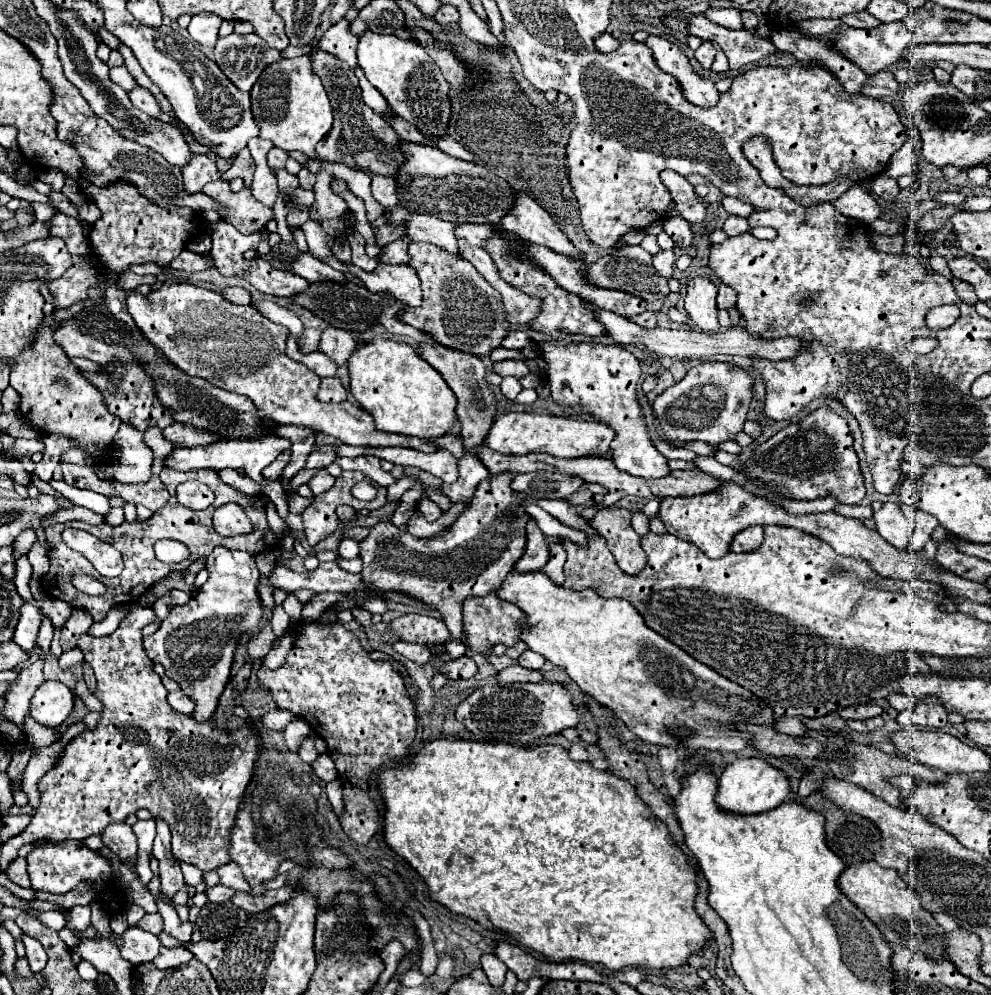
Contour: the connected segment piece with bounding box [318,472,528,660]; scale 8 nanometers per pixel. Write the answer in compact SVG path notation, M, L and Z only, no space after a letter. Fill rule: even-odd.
M506 472L504 476L492 476L490 480L480 482L470 508L466 508L452 526L432 538L414 538L396 528L390 520L374 524L360 542L360 558L364 562L362 582L366 588L356 590L354 596L348 594L344 602L326 608L318 622L338 622L336 614L344 608L352 610L358 604L358 598L378 598L378 594L384 598L386 592L400 592L440 612L448 630L456 636L456 640L445 644L448 656L452 660L464 656L466 646L460 642L460 602L468 596L486 596L492 590L498 590L526 546L528 514L524 512L524 496L510 490L510 480L512 474Z

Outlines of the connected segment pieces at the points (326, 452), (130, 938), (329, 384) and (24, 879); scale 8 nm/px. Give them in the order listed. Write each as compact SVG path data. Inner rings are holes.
M322 446L318 450L314 450L310 456L308 456L308 462L304 468L324 468L328 464L332 464L336 458L334 454L334 448L332 446Z
M130 926L124 934L122 934L122 948L120 954L122 958L126 958L128 962L142 964L142 962L152 962L154 956L160 950L160 940L158 936L138 928L138 926Z
M330 376L330 378L322 378L318 396L324 402L344 402L346 400L346 390L344 390L338 376Z
M16 858L10 862L8 870L6 870L6 876L18 884L18 886L24 886L24 888L30 888L30 880L28 880L28 872L26 872L26 860L24 858Z

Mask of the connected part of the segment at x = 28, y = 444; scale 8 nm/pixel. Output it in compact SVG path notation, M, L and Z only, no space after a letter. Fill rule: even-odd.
M16 438L14 440L14 446L8 454L2 454L6 458L12 458L12 460L20 460L20 458L30 458L34 452L42 452L44 450L44 444L40 440L26 440L26 438Z

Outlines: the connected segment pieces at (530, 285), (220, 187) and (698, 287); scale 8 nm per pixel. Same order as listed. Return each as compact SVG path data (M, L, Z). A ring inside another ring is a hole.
M492 240L492 244L488 244L488 254L492 256L494 264L498 266L500 276L510 282L512 286L516 286L518 290L542 298L542 312L538 314L536 320L530 322L532 328L548 332L552 338L556 338L560 332L570 332L570 334L586 334L586 336L600 336L604 334L604 328L600 328L600 324L596 324L596 318L582 308L582 300L580 296L560 288L550 276L544 276L544 272L536 272L536 268L532 268L532 264L514 264L512 260L504 260L504 240Z
M218 180L218 182L208 182L202 188L202 192L212 196L226 208L224 218L232 222L242 234L258 232L274 216L272 208L264 206L260 200L252 196L252 188L242 188L240 192L234 192L228 180Z
M694 276L688 282L684 308L690 316L690 320L702 330L702 332L718 332L718 306L716 306L716 294L718 284L712 282L706 276Z

